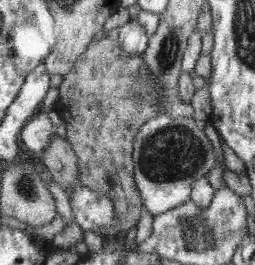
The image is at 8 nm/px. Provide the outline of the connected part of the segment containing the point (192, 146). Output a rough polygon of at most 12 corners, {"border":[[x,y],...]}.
{"border":[[163,113],[136,135],[152,215],[192,199],[217,153],[203,125]]}

